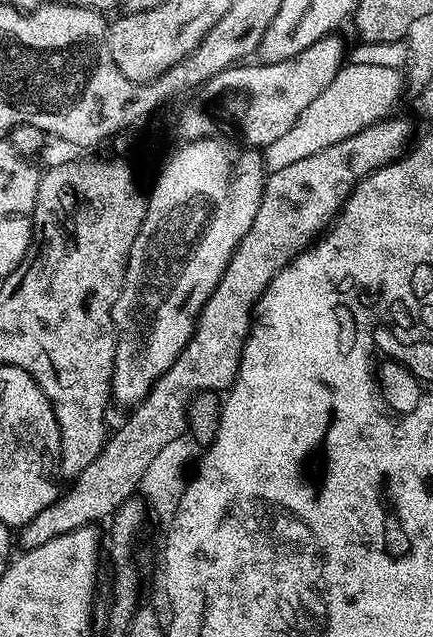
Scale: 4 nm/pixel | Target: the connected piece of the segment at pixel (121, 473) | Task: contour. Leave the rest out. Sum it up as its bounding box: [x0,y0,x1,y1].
[17,116,411,549]

